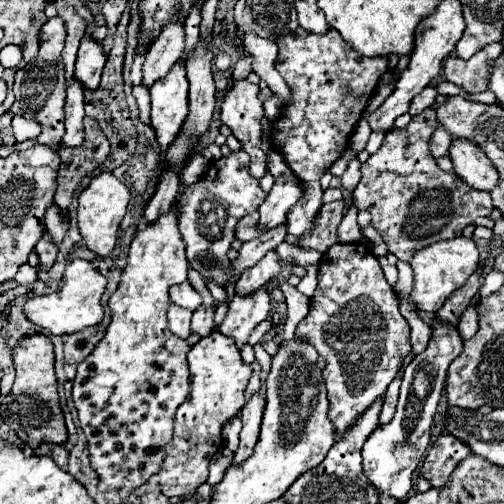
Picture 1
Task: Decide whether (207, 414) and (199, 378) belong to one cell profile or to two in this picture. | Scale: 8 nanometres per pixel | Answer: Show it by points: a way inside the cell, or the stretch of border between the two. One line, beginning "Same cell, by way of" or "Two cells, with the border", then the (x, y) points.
Same cell, by way of (208, 413)

